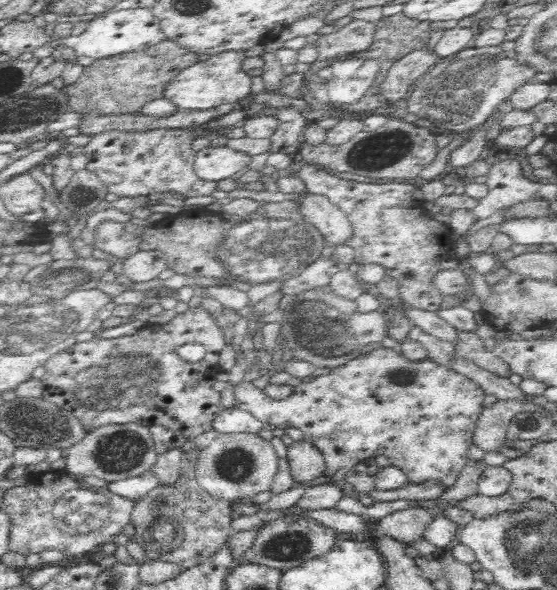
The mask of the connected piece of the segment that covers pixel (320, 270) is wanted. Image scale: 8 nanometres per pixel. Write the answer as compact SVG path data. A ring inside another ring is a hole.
M318 255L318 259L299 275L286 277L280 286L283 295L301 296L310 289L326 289L331 277L339 272L342 266L331 259Z

